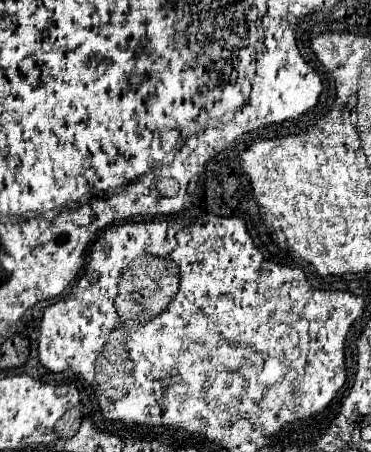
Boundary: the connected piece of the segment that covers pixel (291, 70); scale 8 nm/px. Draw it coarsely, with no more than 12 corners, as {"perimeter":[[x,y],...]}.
{"perimeter":[[295,34],[255,60],[247,132],[309,112],[321,78]]}

